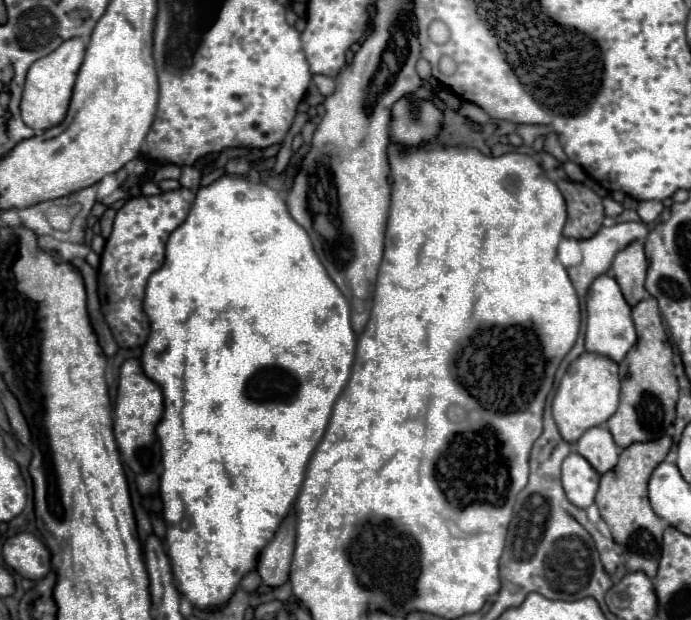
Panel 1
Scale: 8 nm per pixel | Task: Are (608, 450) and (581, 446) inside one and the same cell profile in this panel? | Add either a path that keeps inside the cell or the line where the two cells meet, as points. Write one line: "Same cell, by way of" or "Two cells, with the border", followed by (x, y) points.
Same cell, by way of (605, 441)

